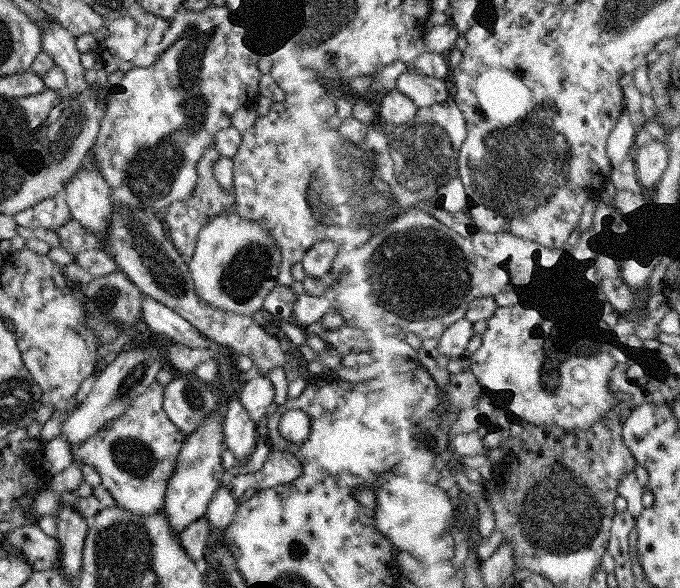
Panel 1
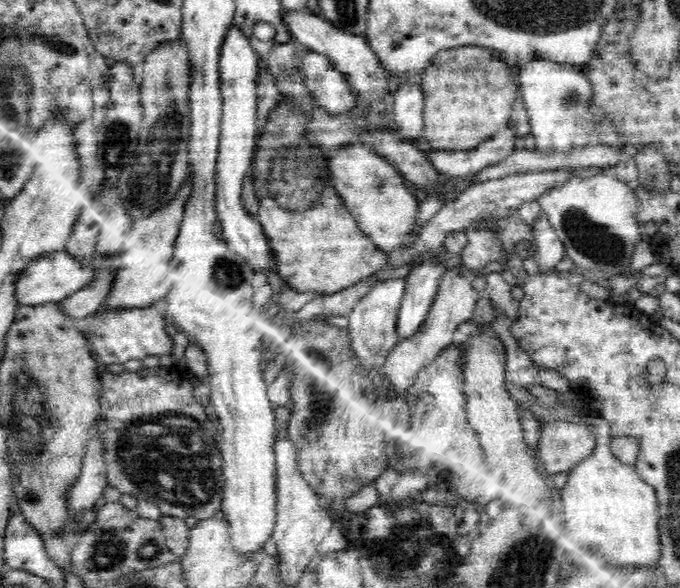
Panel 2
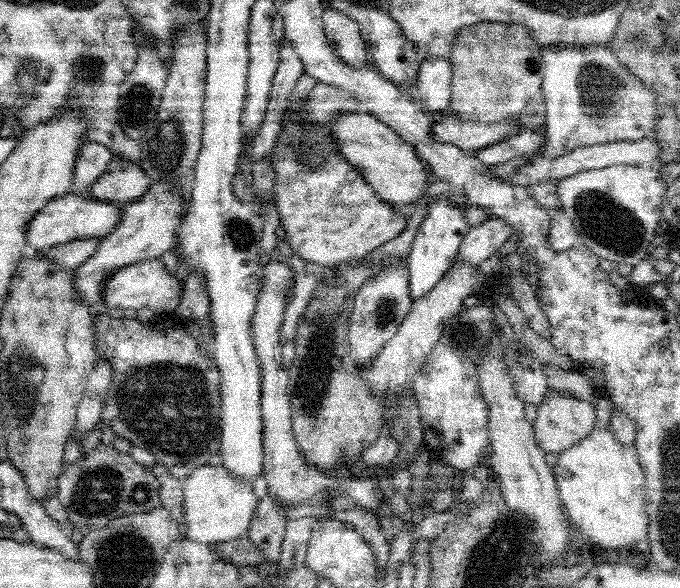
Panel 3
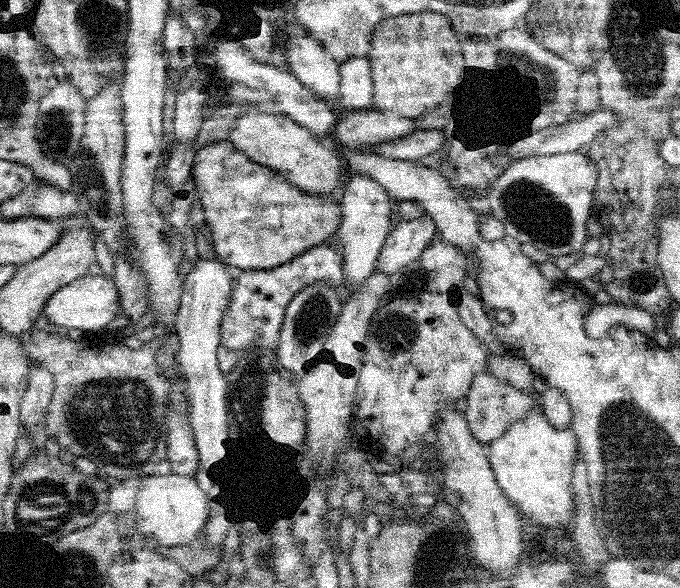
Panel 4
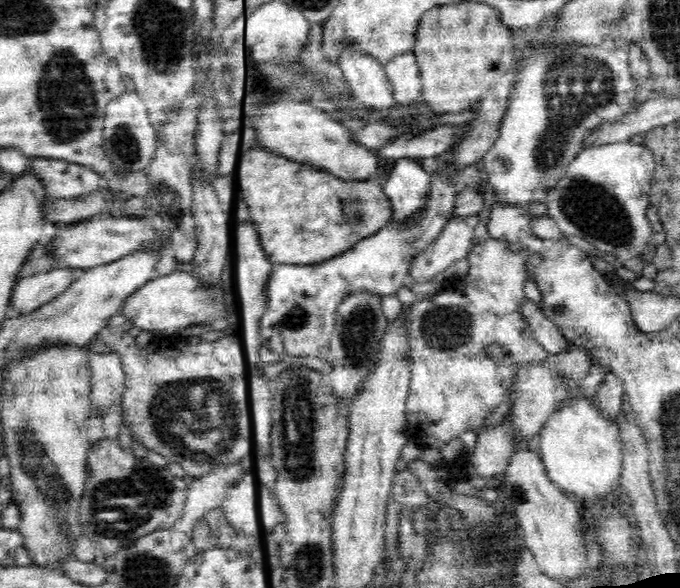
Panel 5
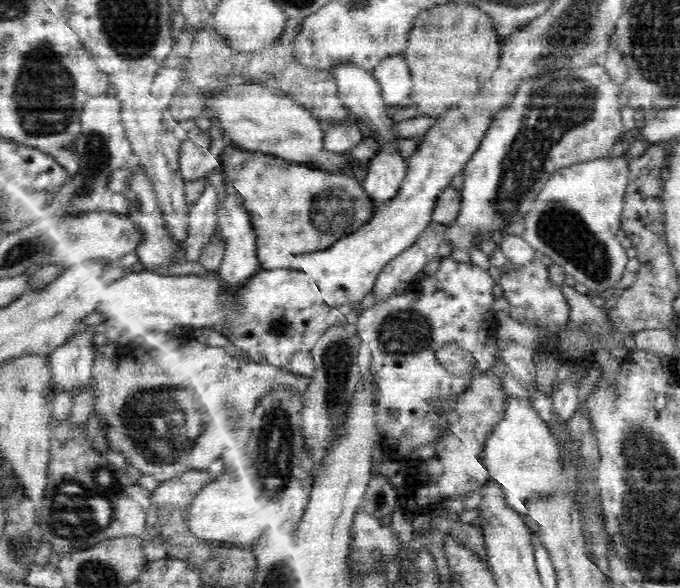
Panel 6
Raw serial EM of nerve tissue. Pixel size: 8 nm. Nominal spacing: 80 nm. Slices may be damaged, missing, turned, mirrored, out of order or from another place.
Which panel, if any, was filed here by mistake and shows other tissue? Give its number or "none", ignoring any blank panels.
1

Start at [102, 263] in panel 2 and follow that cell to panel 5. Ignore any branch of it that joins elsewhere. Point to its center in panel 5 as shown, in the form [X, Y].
[33, 291]

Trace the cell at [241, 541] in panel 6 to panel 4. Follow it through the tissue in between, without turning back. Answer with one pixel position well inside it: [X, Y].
[171, 511]

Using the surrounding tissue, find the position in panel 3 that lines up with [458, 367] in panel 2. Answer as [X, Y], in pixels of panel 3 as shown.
[465, 339]

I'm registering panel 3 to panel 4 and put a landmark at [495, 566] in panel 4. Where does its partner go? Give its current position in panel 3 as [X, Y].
[548, 579]

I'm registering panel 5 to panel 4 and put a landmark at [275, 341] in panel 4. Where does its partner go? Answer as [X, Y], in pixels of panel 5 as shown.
[322, 337]

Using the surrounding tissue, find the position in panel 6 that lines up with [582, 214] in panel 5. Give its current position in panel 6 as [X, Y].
[550, 225]

